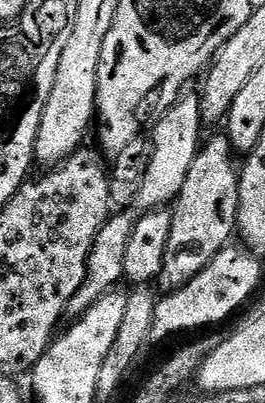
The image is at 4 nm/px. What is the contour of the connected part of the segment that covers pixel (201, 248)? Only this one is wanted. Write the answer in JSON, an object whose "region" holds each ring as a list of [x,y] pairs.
{"region":[[[228,135],[213,136],[204,141],[197,150],[183,190],[172,205],[173,221],[171,238],[167,238],[167,254],[163,258],[163,270],[159,284],[165,290],[176,290],[191,282],[225,248],[230,247],[237,232],[239,214],[239,168],[233,165],[235,153]]]}

